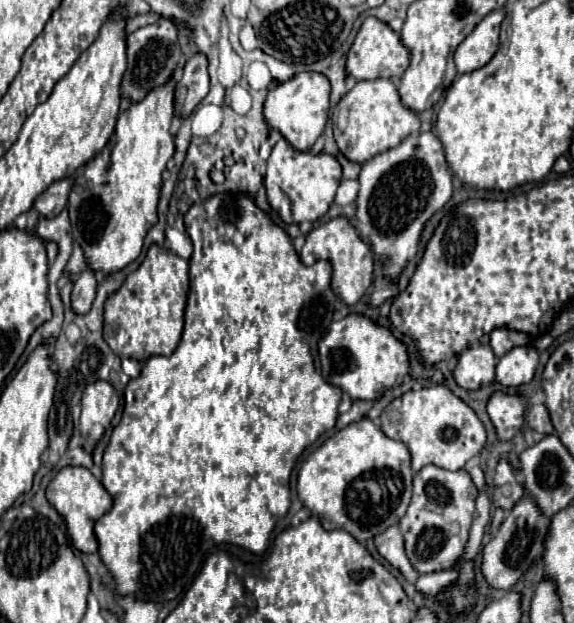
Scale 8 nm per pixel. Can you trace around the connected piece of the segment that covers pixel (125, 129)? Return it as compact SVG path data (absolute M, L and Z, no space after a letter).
M169 77L165 85L151 89L145 95L145 99L133 101L123 113L119 113L117 129L109 139L109 145L105 145L105 149L89 165L85 165L85 169L79 169L73 181L67 203L73 227L73 239L83 247L89 267L95 271L103 269L105 273L113 273L135 261L141 255L147 231L157 223L161 177L163 171L167 169L169 159L175 153L175 137L169 131L171 119L175 115L175 85L177 79Z

